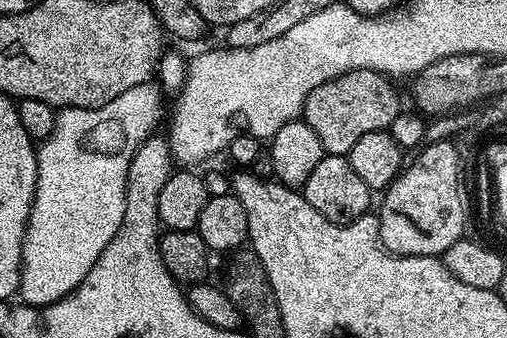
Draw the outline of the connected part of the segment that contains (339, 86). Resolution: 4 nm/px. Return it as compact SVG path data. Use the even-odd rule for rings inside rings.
M360 68L337 76L334 80L323 82L311 92L305 103L303 119L323 142L330 156L345 156L363 138L363 134L383 132L389 129L391 122L403 111L403 104L393 89L394 81L381 72Z

